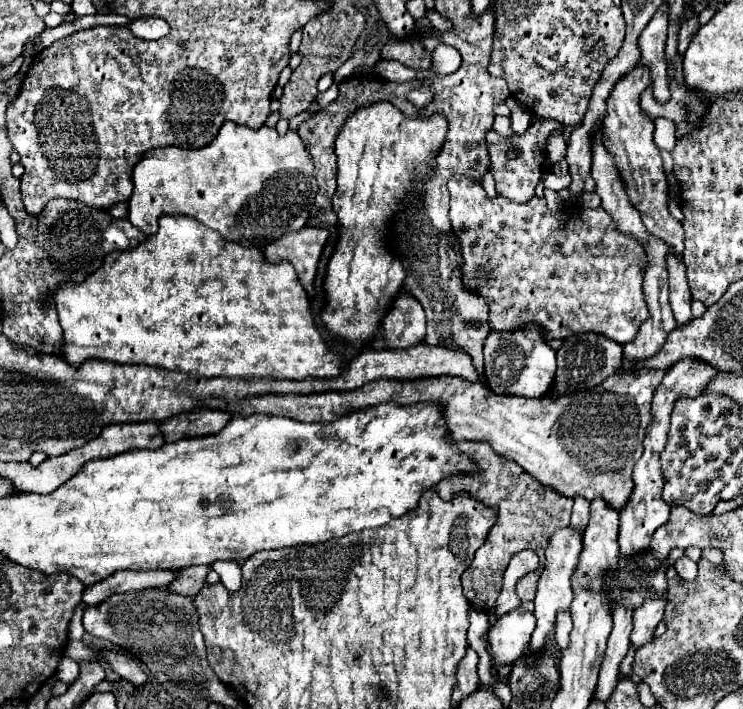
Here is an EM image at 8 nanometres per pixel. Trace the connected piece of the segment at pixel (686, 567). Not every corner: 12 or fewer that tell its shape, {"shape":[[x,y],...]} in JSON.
{"shape":[[682,556],[674,564],[676,572],[684,580],[696,578],[696,562]]}

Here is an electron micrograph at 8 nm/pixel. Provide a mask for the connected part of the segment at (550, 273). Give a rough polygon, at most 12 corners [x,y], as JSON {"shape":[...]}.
{"shape":[[458,174],[460,278],[490,330],[628,344],[640,242],[608,212]]}

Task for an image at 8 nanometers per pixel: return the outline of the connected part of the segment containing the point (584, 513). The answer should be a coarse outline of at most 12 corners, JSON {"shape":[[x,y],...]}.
{"shape":[[574,498],[572,526],[586,528],[590,502]]}

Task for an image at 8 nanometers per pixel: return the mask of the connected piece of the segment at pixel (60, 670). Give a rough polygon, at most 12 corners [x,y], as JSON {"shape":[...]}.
{"shape":[[64,656],[56,677],[66,684],[79,675],[79,666]]}

